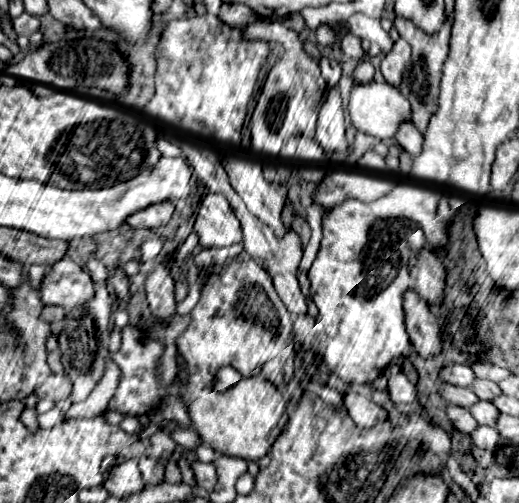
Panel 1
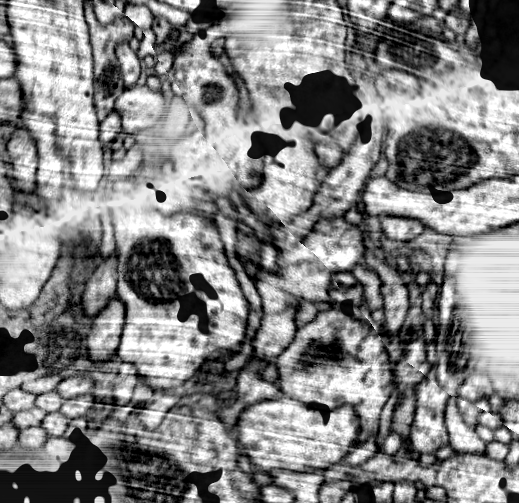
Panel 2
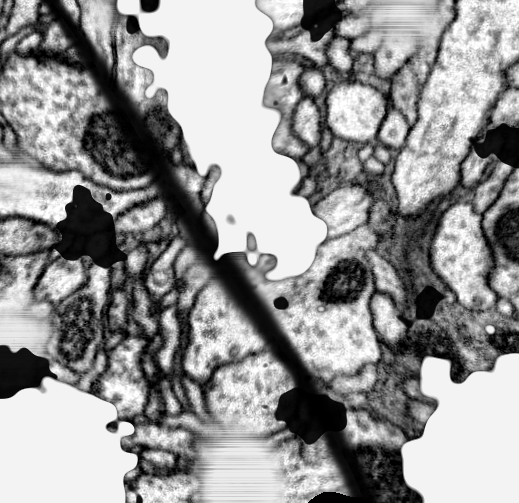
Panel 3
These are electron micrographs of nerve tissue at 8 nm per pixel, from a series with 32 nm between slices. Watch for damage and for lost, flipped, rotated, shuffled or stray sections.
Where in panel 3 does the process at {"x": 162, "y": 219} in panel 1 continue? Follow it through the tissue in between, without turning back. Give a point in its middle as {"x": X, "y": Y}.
{"x": 138, "y": 220}

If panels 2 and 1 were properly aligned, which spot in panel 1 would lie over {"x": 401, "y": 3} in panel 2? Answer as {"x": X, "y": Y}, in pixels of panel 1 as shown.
{"x": 89, "y": 15}

